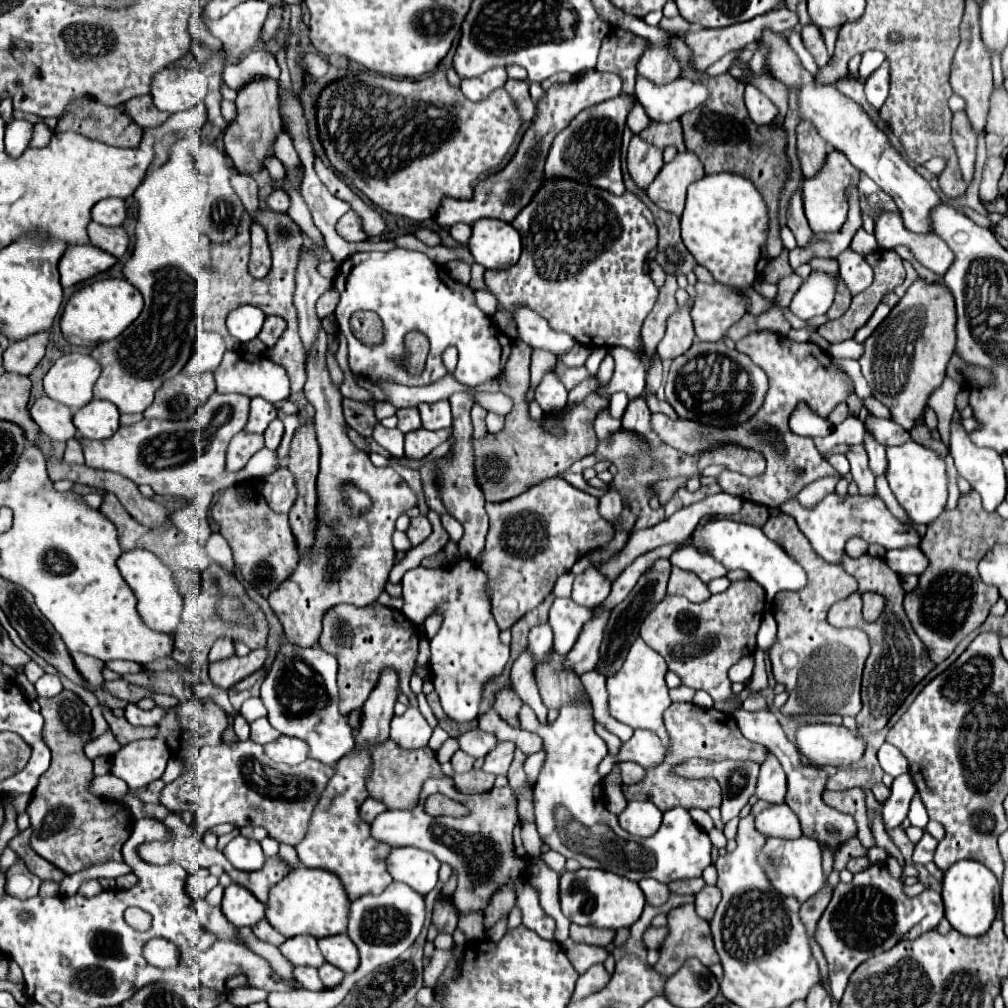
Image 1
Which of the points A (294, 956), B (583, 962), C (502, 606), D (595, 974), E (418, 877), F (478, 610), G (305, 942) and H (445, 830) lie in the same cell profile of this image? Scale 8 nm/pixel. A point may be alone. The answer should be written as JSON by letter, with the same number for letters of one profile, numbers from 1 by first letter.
{"A":1,"B":2,"C":3,"D":4,"E":5,"F":6,"G":1,"H":7}

